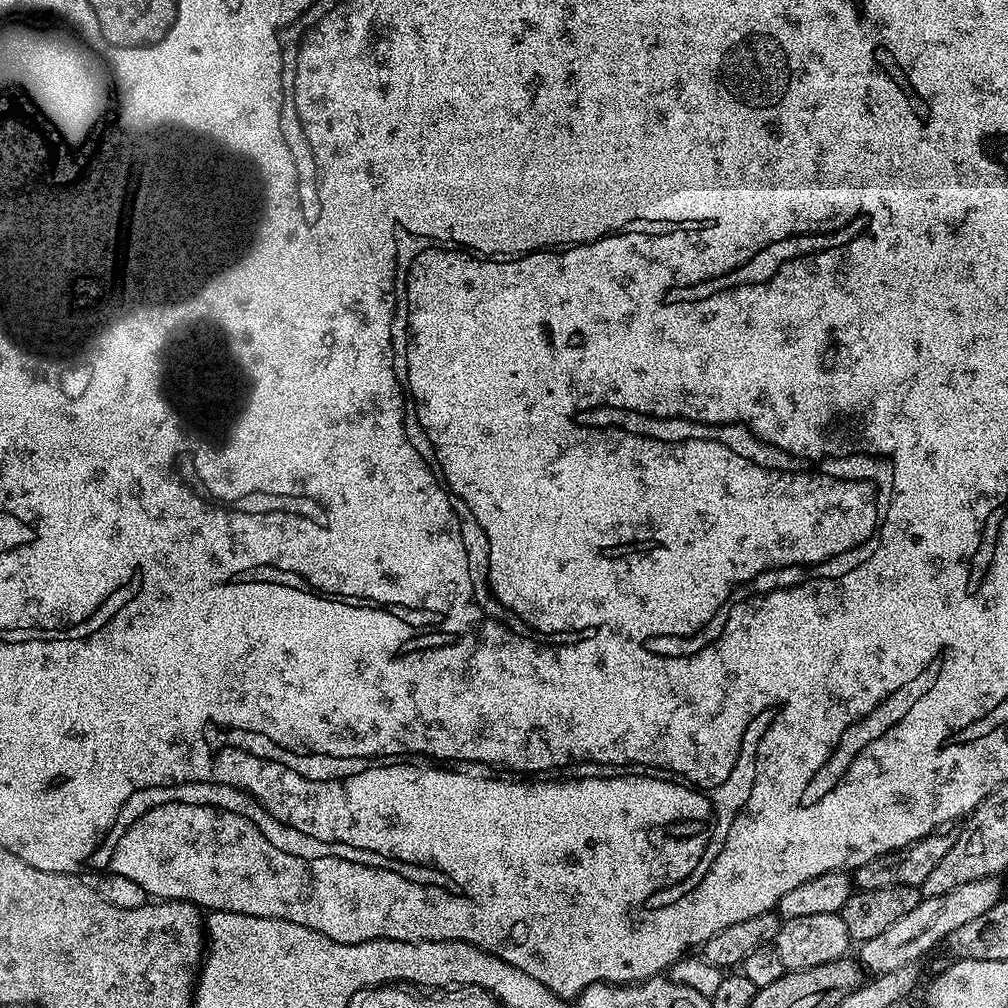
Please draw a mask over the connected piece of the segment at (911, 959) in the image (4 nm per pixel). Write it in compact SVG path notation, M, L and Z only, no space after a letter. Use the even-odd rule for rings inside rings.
M987 876L974 882L966 882L966 886L958 886L954 890L950 890L950 894L921 899L920 904L914 906L914 910L910 910L910 914L898 918L898 922L894 922L894 926L890 926L890 930L878 934L878 938L870 938L859 945L859 963L869 973L881 974L915 965L915 960L922 959L921 961L923 961L933 951L931 948L935 944L943 945L950 933L958 930L958 926L986 914L986 910L990 910L990 906L994 906L1002 899L1000 882L999 879Z

